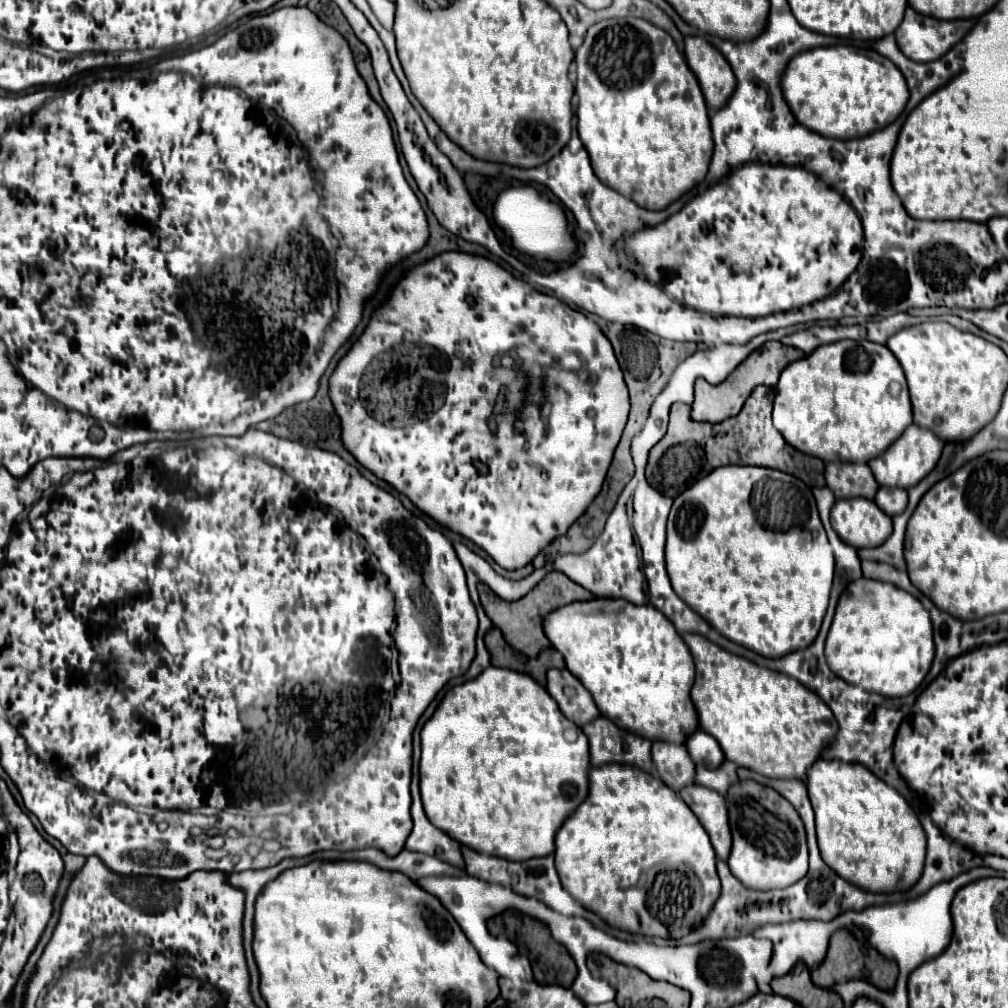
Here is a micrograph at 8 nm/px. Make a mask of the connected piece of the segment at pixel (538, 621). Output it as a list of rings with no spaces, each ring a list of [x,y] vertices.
[[[551,572],[547,574],[539,586],[535,586],[525,598],[521,598],[519,602],[503,602],[495,592],[491,592],[485,584],[479,584],[479,598],[481,598],[481,604],[485,608],[485,614],[491,618],[493,626],[499,628],[503,632],[503,638],[515,648],[519,650],[521,654],[529,656],[529,658],[535,658],[539,656],[541,650],[549,648],[551,642],[547,640],[545,632],[543,632],[543,618],[565,606],[565,604],[571,604],[571,602],[579,602],[579,600],[591,600],[595,598],[591,592],[587,592],[585,588],[581,588],[579,584],[571,582],[565,574],[561,572]]]

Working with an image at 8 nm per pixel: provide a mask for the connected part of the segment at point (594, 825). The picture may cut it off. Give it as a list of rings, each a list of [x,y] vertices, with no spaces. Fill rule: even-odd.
[[[605,764],[601,768],[591,768],[591,772],[589,772],[589,796],[579,806],[579,810],[563,824],[563,828],[559,830],[559,834],[555,838],[555,846],[557,846],[557,850],[555,850],[555,866],[559,870],[559,878],[563,882],[563,888],[583,908],[587,908],[589,912],[595,912],[607,924],[611,924],[611,926],[615,926],[619,930],[625,930],[629,934],[661,936],[661,938],[675,938],[675,940],[681,938],[681,936],[687,936],[691,930],[695,930],[697,926],[701,926],[701,922],[709,916],[709,912],[711,912],[711,908],[713,908],[713,904],[715,904],[715,900],[719,898],[719,892],[721,892],[721,882],[719,882],[719,876],[717,876],[717,870],[715,870],[715,862],[717,862],[715,860],[715,852],[713,852],[713,846],[709,842],[709,836],[703,830],[703,826],[697,820],[697,816],[685,806],[685,802],[679,798],[679,794],[675,794],[659,778],[655,778],[655,776],[651,776],[651,774],[647,774],[647,772],[639,770],[639,768],[633,768],[633,766]],[[663,862],[667,862],[667,866],[675,866],[675,870],[679,870],[679,874],[683,876],[681,882],[667,882],[665,884],[665,890],[663,890],[663,884],[661,882],[655,882],[655,876],[659,874],[659,866],[663,866]]]

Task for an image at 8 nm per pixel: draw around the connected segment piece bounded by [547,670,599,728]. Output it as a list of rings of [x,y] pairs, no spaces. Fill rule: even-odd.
[[[549,670],[547,692],[555,698],[559,710],[579,728],[585,726],[587,722],[593,722],[599,716],[599,710],[591,694],[575,676],[571,676],[569,670]]]

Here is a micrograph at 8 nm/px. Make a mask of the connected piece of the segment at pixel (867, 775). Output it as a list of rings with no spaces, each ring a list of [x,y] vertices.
[[[819,760],[809,768],[807,790],[815,810],[817,842],[823,862],[865,892],[909,890],[923,874],[925,832],[917,814],[897,790],[865,766]]]

